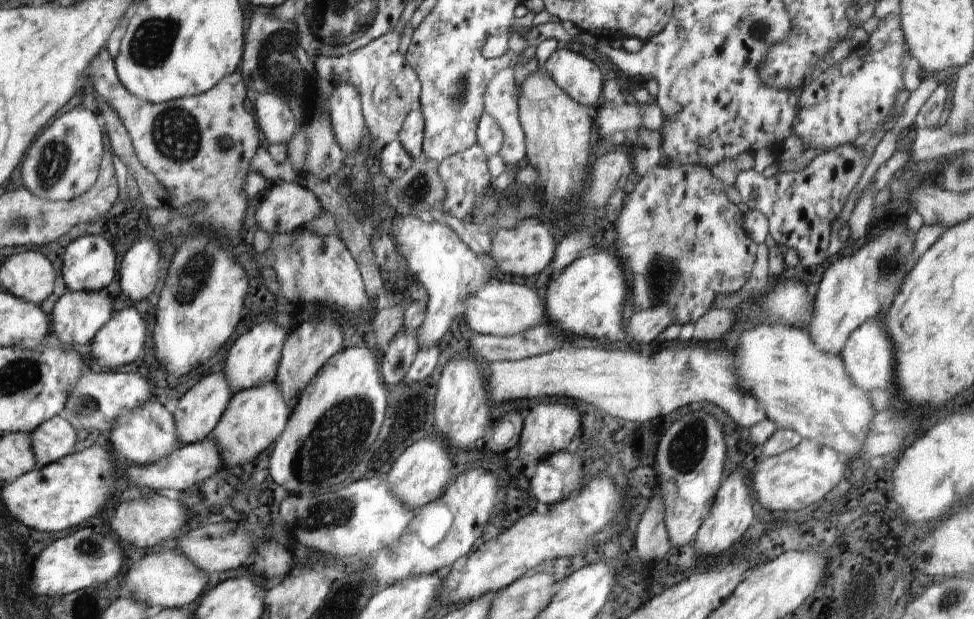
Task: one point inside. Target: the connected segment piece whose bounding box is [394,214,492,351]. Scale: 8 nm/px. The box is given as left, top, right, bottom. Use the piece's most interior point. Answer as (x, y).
(448, 270)

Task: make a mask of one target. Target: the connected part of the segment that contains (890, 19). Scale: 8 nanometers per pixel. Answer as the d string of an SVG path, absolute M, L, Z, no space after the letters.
M899 12L880 19L875 32L864 47L852 52L838 64L820 73L802 88L793 122L794 137L815 149L850 145L860 132L876 132L888 121L894 110L894 98L904 89L901 76L901 58L907 51Z

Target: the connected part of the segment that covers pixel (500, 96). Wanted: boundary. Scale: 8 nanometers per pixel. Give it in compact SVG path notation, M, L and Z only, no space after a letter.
M512 69L498 71L483 94L483 112L492 116L502 130L503 141L497 152L510 172L526 156L525 134L519 121L517 98L520 88L514 83Z

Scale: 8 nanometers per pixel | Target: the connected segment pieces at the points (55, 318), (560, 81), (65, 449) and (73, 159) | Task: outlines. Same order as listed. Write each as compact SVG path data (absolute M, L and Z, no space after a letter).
M108 289L96 292L90 291L68 291L63 290L58 300L56 300L50 316L52 332L63 346L74 346L74 344L88 344L94 340L96 334L114 316L114 304L108 298Z
M564 47L556 49L543 68L572 100L591 110L596 107L604 84L598 65Z
M60 415L48 419L29 434L36 467L42 468L74 452L78 431Z
M77 105L44 128L40 140L32 144L32 152L28 152L28 160L24 160L20 176L24 186L35 197L49 201L71 201L94 186L103 154L104 142L98 118Z

